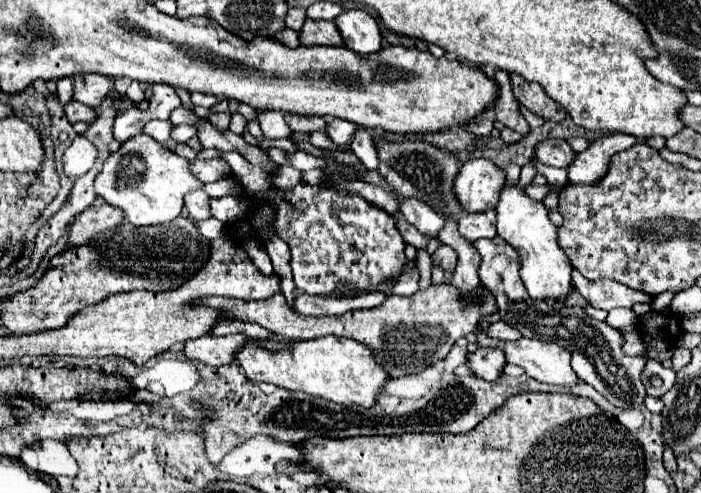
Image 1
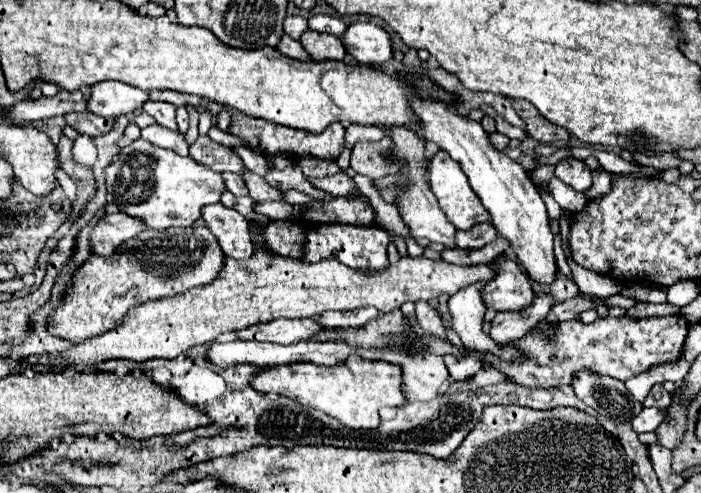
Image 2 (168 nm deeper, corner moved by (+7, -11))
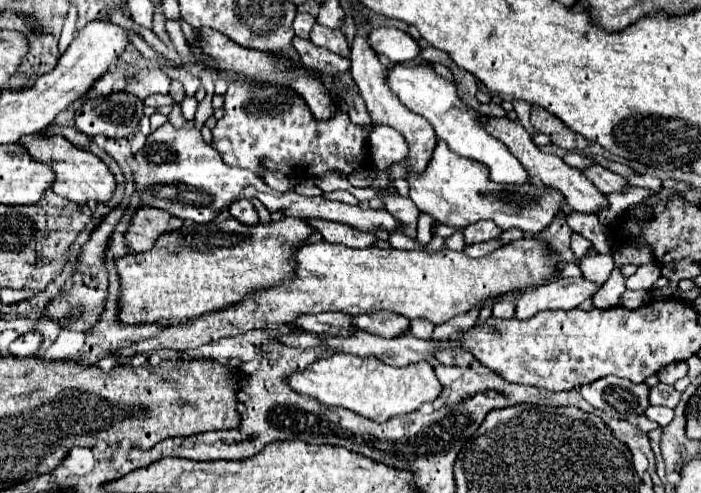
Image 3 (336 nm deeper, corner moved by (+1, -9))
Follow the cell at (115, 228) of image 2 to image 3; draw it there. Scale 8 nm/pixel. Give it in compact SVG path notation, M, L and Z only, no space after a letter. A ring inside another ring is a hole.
M142 206L130 224L130 230L126 234L126 244L130 246L132 252L146 252L154 246L154 242L160 236L178 230L182 224L184 220L160 208Z

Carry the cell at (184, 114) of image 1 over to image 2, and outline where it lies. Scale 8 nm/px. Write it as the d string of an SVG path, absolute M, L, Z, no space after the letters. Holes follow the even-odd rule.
M155 101L144 104L144 112L154 116L154 120L168 130L178 130L176 120L174 120L174 110L175 106L168 102Z

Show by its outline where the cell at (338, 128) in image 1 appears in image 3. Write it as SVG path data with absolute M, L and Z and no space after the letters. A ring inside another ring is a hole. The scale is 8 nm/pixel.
M376 126L370 134L370 148L372 156L380 160L380 170L392 166L408 156L408 144L398 130L390 126Z

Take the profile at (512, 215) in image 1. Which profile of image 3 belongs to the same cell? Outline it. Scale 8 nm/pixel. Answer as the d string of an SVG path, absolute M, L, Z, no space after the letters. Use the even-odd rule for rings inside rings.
M390 64L386 72L386 84L406 108L410 108L414 114L424 116L432 124L436 138L444 140L452 152L486 164L494 182L528 182L528 174L526 170L522 170L522 164L510 154L510 150L506 150L506 146L502 146L502 142L486 132L484 124L480 122L480 114L468 108L458 98L456 84L436 74L428 64Z

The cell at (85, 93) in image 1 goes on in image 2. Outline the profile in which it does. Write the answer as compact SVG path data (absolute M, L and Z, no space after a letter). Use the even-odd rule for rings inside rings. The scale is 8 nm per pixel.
M100 82L90 88L90 96L86 100L86 110L104 118L116 118L120 114L134 112L148 100L148 92L124 86L122 82Z

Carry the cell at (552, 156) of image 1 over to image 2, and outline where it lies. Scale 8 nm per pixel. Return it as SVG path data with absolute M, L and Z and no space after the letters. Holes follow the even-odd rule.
M564 158L556 164L556 172L554 172L562 182L566 182L568 186L572 186L578 192L584 192L590 188L592 184L592 172L590 168L582 162L582 160L574 160L574 158Z

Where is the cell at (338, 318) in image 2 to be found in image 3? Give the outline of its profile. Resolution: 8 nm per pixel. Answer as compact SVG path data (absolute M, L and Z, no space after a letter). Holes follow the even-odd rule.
M378 312L378 314L362 314L354 318L354 324L360 330L366 330L370 334L378 334L382 338L396 338L402 334L410 332L410 320L402 318L398 314L390 314L390 312Z

